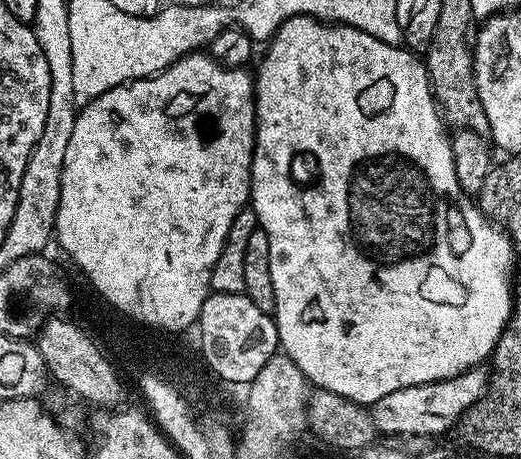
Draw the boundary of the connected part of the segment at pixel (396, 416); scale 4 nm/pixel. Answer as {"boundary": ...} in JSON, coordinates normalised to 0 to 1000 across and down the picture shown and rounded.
{"boundary":[[[931,802],[896,804],[879,821],[864,819],[858,830],[831,830],[812,839],[775,843],[737,861],[714,887],[718,932],[727,946],[750,943],[756,952],[841,952],[877,928],[894,898],[933,863],[937,813]]]}

